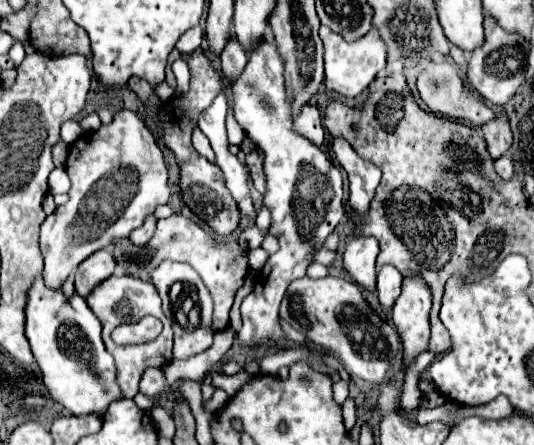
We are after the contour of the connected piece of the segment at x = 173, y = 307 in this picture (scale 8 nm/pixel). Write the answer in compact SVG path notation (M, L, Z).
M164 260L150 276L152 276L154 286L160 292L164 314L172 322L172 330L174 330L172 354L174 354L174 360L186 360L190 356L196 356L196 354L208 350L210 344L212 344L212 336L214 336L214 332L210 328L212 298L208 294L206 286L202 284L200 276L196 274L196 270L188 264L182 264L182 262Z

